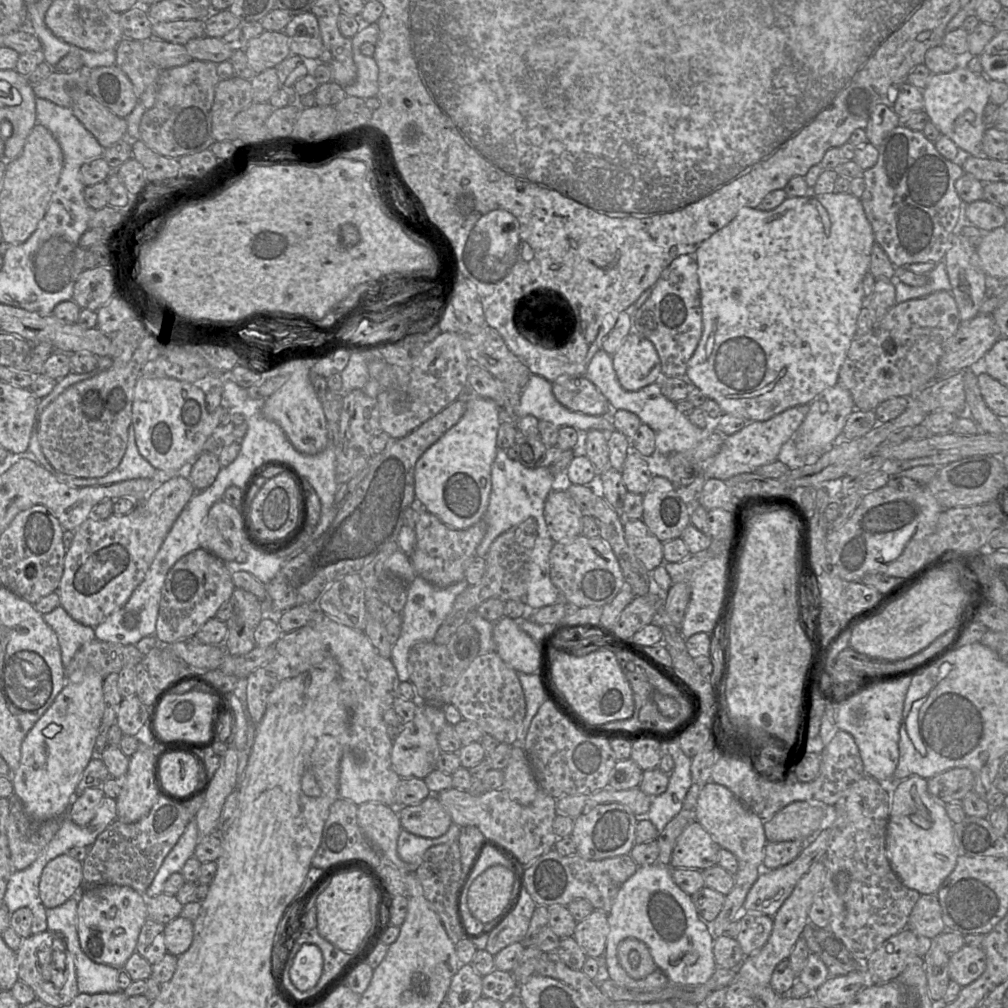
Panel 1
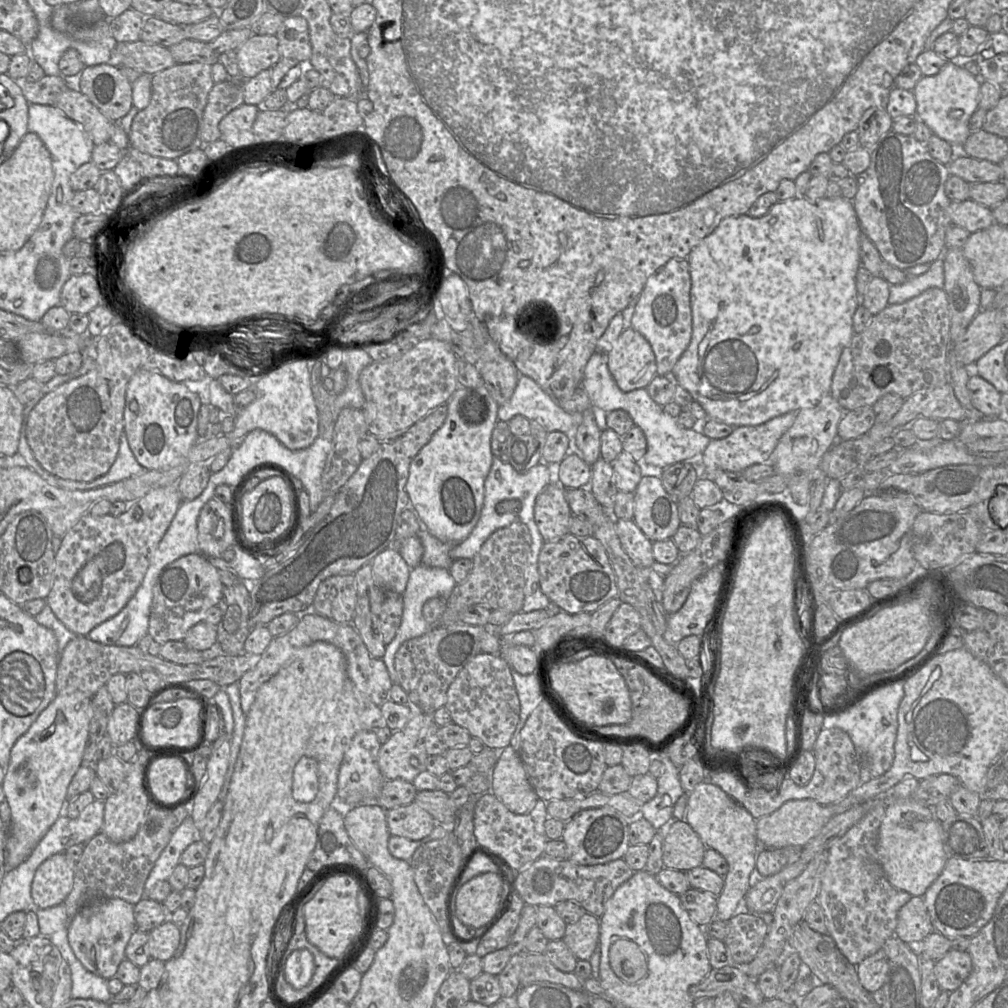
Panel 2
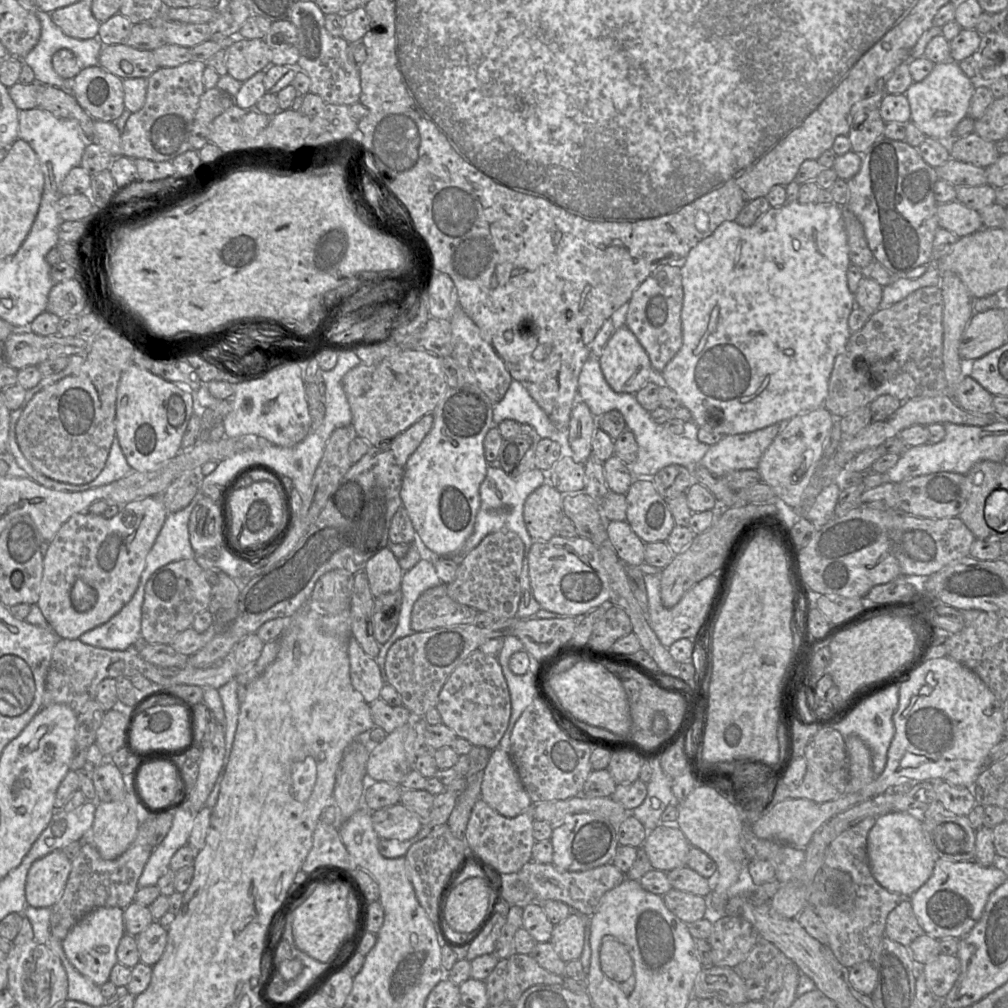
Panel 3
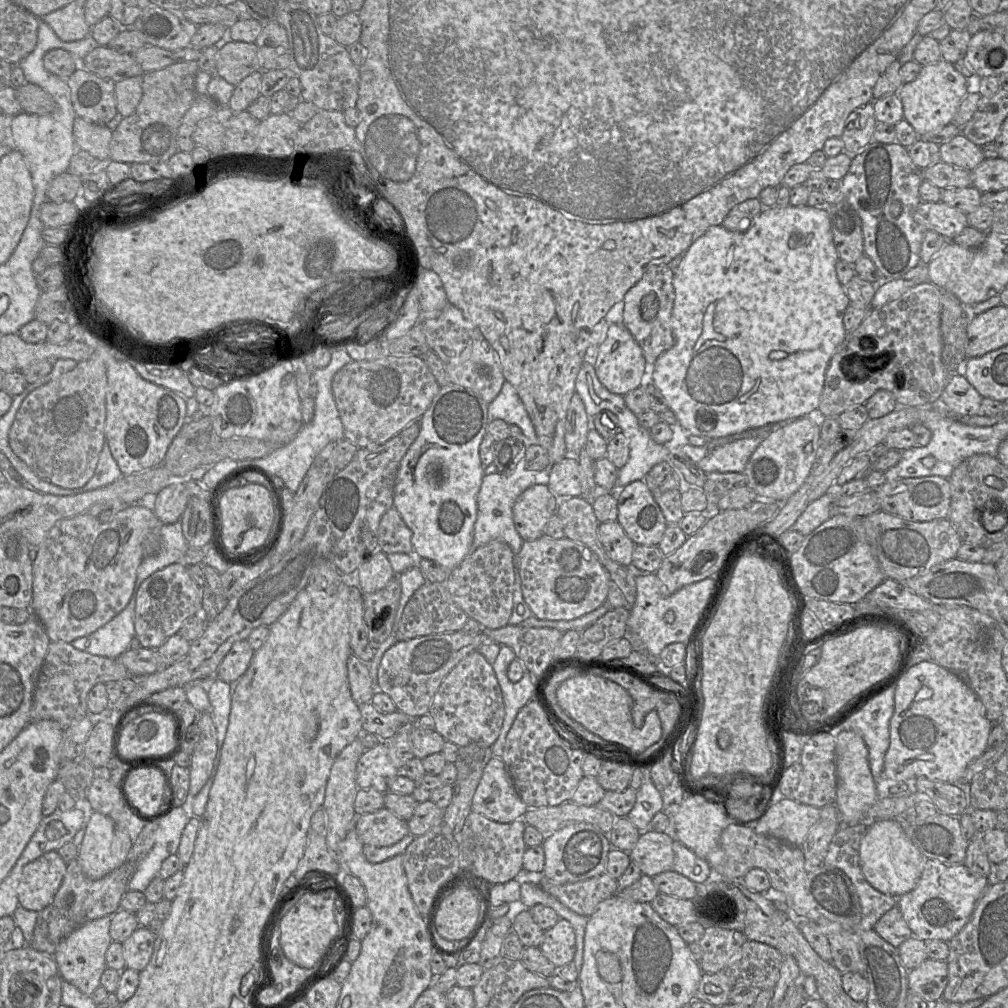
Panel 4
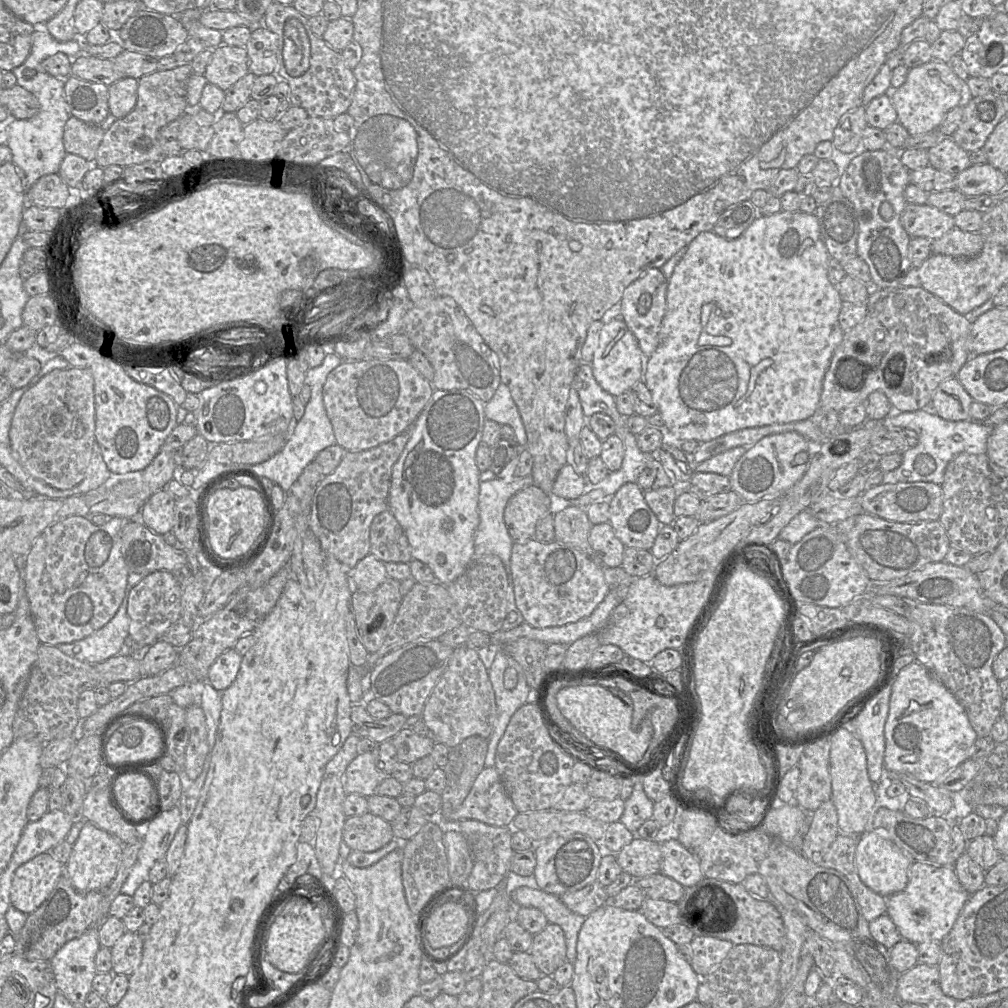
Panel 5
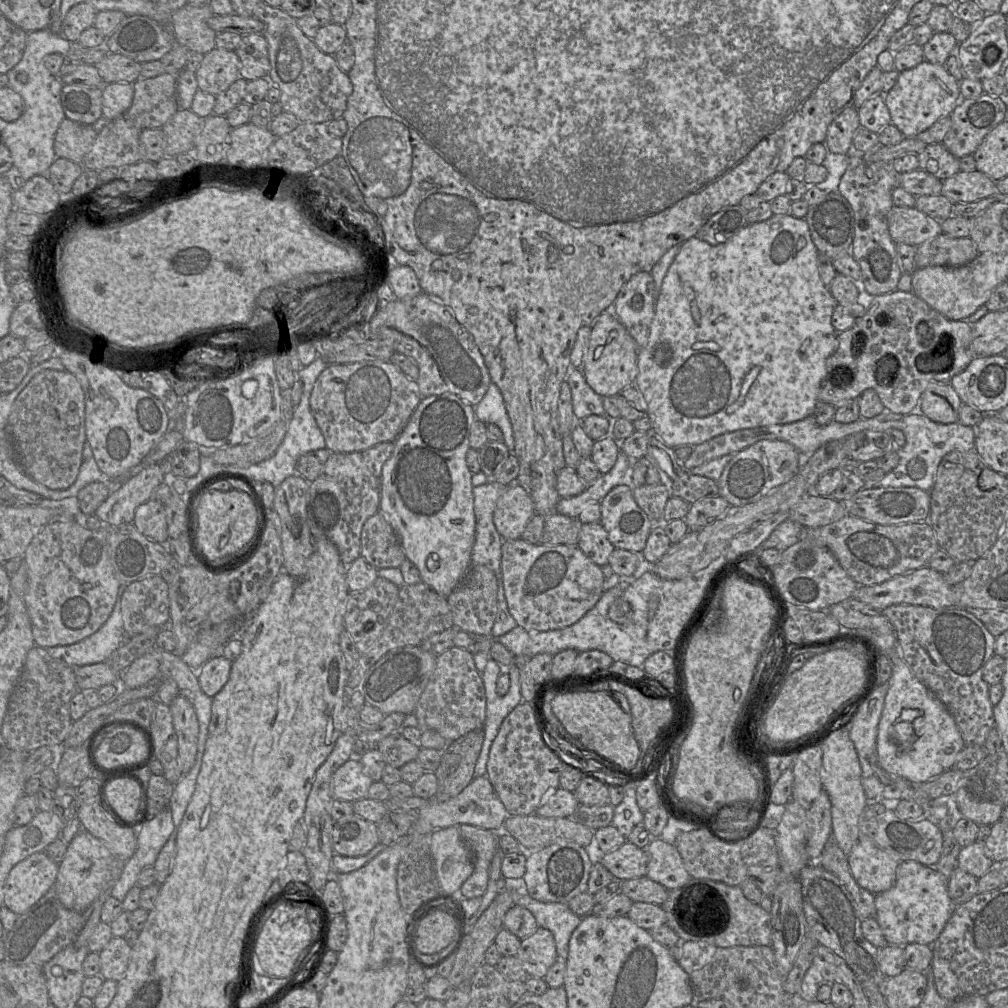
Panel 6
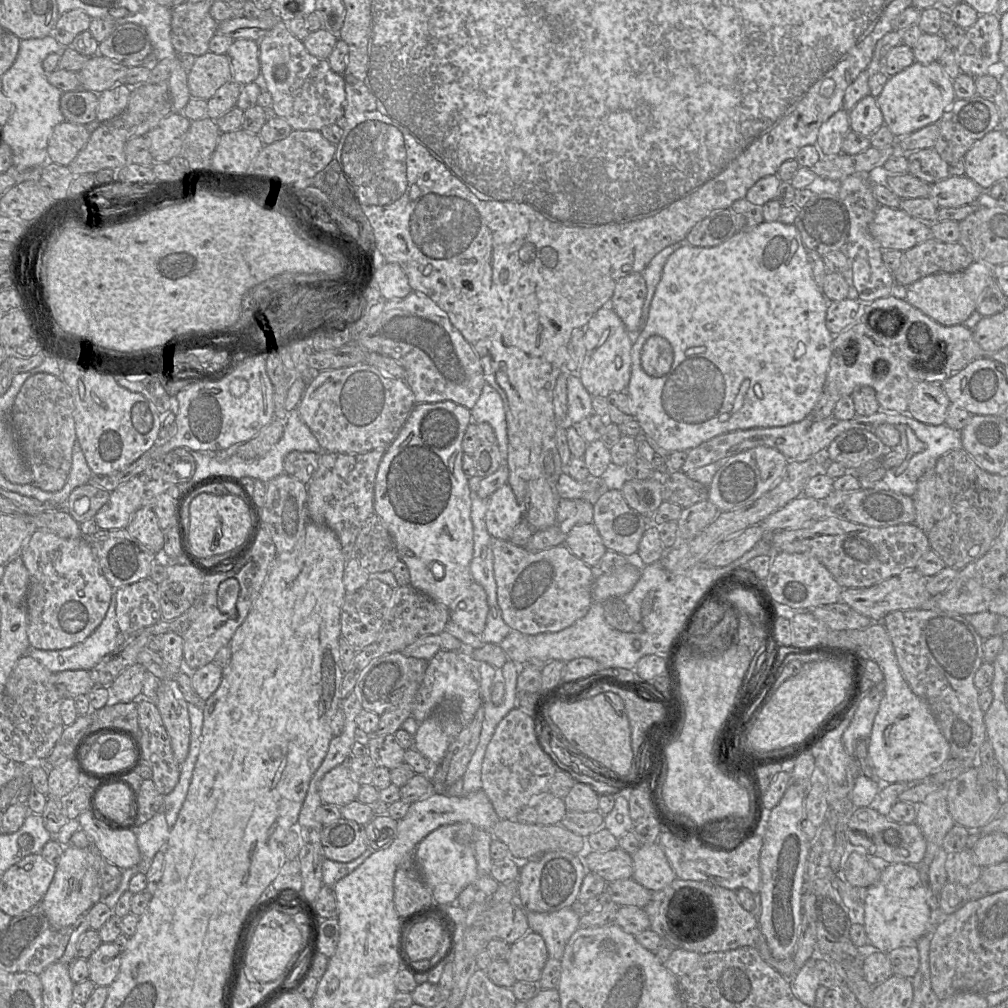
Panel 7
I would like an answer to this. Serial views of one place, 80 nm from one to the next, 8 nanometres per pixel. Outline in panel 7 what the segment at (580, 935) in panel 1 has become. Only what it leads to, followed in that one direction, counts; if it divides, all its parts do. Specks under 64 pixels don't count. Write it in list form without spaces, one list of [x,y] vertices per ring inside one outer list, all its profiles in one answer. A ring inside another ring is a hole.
[[[529,931],[510,946],[507,963],[517,982],[538,983],[549,958],[543,938]]]

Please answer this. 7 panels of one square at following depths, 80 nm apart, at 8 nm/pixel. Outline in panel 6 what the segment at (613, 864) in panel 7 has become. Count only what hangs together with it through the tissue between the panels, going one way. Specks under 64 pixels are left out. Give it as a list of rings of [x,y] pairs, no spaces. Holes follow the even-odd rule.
[[[630,842],[605,854],[597,854],[601,863],[618,880],[644,877],[647,872],[648,854]]]

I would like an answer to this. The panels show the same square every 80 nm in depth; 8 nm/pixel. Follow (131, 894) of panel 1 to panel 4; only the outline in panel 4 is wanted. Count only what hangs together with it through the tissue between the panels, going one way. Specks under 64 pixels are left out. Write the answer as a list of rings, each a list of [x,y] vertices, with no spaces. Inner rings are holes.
[[[107,915],[83,924],[60,942],[53,955],[63,980],[88,996],[100,986],[101,975],[107,968],[105,954],[113,942],[110,923],[111,916]]]

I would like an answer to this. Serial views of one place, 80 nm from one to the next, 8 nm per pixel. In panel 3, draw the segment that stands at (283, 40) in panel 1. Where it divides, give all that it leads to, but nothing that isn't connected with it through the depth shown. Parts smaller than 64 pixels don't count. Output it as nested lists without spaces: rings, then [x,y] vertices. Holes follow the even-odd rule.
[[[238,38],[226,49],[228,74],[245,82],[259,71],[265,71],[272,61],[272,53],[264,39]]]

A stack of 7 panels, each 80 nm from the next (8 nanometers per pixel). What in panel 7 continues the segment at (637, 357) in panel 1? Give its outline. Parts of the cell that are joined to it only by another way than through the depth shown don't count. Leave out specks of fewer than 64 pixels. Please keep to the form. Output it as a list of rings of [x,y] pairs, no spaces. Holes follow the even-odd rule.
[[[610,306],[600,308],[589,320],[584,336],[586,353],[577,374],[592,396],[607,397],[627,390],[631,378],[633,337]]]

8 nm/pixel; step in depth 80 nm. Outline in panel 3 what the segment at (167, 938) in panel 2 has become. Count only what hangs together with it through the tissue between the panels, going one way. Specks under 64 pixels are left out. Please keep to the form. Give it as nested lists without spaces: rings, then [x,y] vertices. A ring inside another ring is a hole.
[[[154,921],[141,933],[135,935],[140,962],[153,966],[161,958],[167,943],[167,928]]]

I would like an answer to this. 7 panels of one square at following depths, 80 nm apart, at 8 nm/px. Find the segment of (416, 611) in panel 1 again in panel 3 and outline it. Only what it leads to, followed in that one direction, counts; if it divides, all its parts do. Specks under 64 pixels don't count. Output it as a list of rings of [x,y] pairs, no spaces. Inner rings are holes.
[[[421,560],[412,569],[403,574],[400,588],[402,593],[402,604],[398,624],[391,637],[386,643],[380,646],[379,654],[375,658],[384,679],[385,660],[388,650],[396,641],[414,633],[411,629],[410,622],[415,601],[424,591],[440,584],[442,584],[442,582],[431,561]]]

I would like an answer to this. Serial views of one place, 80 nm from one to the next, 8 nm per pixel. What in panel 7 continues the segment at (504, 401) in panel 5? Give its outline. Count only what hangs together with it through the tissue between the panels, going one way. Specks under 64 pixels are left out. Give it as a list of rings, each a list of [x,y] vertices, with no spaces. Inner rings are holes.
[[[487,382],[474,407],[471,409],[472,422],[490,424],[495,432],[502,464],[508,456],[507,422],[503,400],[498,391]]]

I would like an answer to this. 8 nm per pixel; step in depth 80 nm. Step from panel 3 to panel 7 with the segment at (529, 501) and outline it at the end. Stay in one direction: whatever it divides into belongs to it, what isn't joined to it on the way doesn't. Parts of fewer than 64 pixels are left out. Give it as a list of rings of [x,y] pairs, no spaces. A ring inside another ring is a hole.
[[[509,484],[501,486],[488,498],[485,523],[492,538],[509,540],[522,519],[522,510]]]

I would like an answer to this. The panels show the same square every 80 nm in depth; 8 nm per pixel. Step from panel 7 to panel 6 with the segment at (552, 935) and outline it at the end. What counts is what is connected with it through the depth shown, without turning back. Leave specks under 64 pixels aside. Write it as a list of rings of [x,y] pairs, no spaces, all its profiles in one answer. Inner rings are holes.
[[[517,894],[515,905],[530,911],[539,928],[545,928],[553,934],[557,961],[566,961],[571,935],[579,926],[583,917],[573,913],[566,904],[541,902],[531,898],[528,894]]]

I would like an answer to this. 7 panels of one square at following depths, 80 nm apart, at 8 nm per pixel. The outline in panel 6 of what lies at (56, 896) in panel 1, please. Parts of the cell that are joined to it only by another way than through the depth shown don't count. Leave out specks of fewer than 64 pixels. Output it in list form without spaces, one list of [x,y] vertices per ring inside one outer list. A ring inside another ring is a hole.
[[[44,852],[34,853],[9,872],[4,885],[4,906],[21,915],[36,904],[55,884],[59,864]]]

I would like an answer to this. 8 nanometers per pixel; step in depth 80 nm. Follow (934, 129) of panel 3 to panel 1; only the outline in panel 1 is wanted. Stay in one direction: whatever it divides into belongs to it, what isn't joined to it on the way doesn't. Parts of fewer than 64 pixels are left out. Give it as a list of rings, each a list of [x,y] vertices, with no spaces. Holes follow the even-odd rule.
[[[963,64],[954,70],[931,75],[927,86],[922,90],[923,110],[942,135],[971,156],[981,155],[981,144],[987,126],[983,112],[989,103],[989,79],[984,74],[975,74]]]

